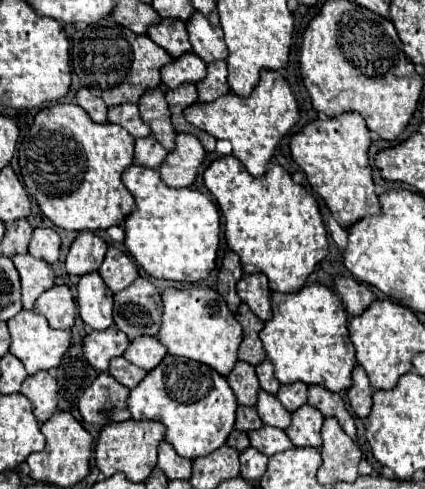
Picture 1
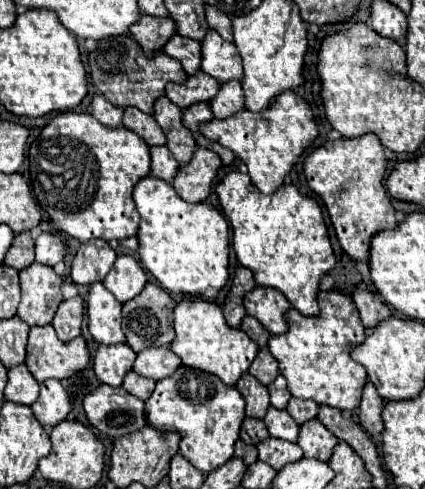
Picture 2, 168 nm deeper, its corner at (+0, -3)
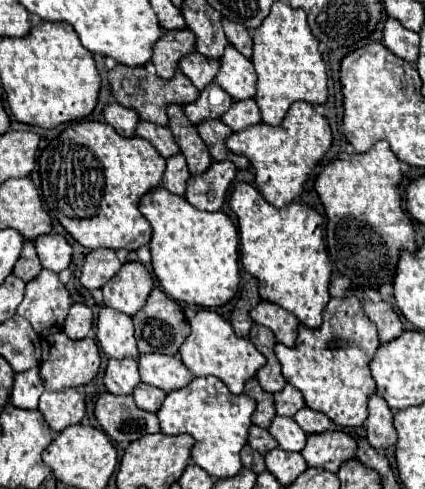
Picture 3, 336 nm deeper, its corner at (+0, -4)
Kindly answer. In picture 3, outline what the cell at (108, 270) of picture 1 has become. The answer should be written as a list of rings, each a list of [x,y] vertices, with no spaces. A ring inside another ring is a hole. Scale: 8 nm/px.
[[[130,262],[124,264],[120,272],[102,288],[104,304],[126,316],[134,316],[142,310],[142,304],[146,304],[152,288],[154,280],[150,272],[146,272],[144,264]]]

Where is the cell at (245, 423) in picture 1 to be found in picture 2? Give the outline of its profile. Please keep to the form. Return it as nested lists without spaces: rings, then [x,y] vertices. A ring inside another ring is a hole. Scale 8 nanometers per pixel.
[[[246,417],[242,421],[242,429],[240,429],[240,439],[250,443],[250,445],[256,445],[260,443],[262,439],[268,437],[268,429],[264,425],[262,419],[252,419],[252,417]]]

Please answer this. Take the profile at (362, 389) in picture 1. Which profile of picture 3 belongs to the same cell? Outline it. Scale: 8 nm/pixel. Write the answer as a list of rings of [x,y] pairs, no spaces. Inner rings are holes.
[[[374,394],[368,402],[368,420],[366,420],[366,432],[368,432],[368,444],[376,450],[384,450],[396,444],[396,428],[392,426],[394,412],[390,412],[384,398]]]

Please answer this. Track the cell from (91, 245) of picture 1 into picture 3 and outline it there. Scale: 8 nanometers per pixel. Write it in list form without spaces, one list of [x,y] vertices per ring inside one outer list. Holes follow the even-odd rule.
[[[98,248],[92,250],[82,266],[82,276],[80,282],[84,288],[88,290],[96,290],[102,288],[118,270],[120,270],[120,260],[116,258],[114,250],[108,248]]]

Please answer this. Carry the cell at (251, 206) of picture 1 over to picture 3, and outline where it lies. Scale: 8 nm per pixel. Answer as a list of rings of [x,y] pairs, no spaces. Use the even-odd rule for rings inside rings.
[[[236,184],[230,206],[238,216],[242,266],[258,280],[262,300],[270,300],[292,312],[304,326],[318,328],[322,310],[330,300],[328,284],[332,266],[322,238],[322,216],[300,202],[274,208],[250,184]]]

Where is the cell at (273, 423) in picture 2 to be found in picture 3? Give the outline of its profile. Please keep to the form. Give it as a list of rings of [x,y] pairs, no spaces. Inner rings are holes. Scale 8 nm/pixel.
[[[276,416],[268,430],[278,440],[282,450],[300,452],[304,448],[304,444],[306,444],[306,434],[302,434],[302,428],[294,422],[294,418]]]

